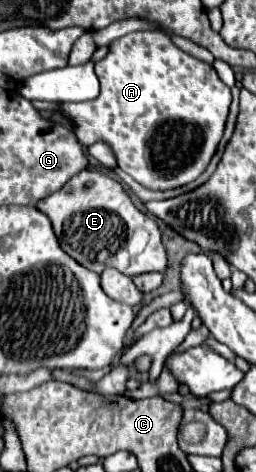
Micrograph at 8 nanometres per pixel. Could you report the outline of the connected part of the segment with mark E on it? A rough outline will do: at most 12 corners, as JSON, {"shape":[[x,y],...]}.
{"shape":[[104,173],[40,199],[94,273],[166,269],[160,229]]}

